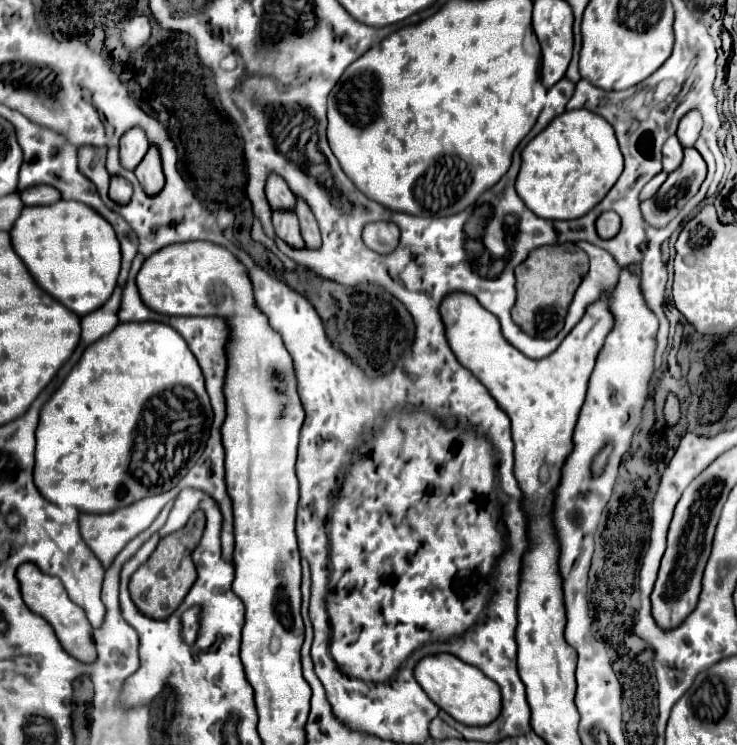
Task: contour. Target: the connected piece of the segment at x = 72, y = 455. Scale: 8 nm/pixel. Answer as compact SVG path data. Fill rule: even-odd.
M161 322L117 324L111 334L83 352L61 388L45 402L37 426L35 486L43 498L65 510L105 514L125 508L145 496L155 496L177 486L205 450L211 424L213 412L203 374L185 340ZM151 452L157 452L155 468L147 468L145 462Z

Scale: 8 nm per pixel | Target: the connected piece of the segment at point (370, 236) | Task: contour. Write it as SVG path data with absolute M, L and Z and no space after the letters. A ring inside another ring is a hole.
M375 222L367 224L363 230L363 242L367 248L379 252L379 254L389 254L395 250L400 240L400 230L395 224L389 222Z

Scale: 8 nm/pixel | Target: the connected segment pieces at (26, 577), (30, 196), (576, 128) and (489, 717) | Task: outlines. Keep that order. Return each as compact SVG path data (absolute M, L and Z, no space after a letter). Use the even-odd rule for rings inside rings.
M25 562L17 568L17 578L21 582L21 594L23 594L23 600L25 604L39 616L43 616L55 630L61 646L71 654L75 656L77 660L81 662L93 662L95 660L95 642L93 642L93 628L85 616L85 610L77 604L73 604L61 584L61 580L57 580L55 576L49 576L49 574L43 574L35 564L31 562Z
M33 186L33 188L27 188L23 190L21 194L21 202L25 206L41 206L41 204L53 204L61 198L61 194L51 188L51 186Z
M571 110L557 116L527 144L521 158L523 164L515 190L533 214L547 220L575 220L585 216L605 198L624 169L613 126L589 110Z
M441 652L441 654L431 654L419 660L415 668L415 680L421 684L425 694L447 714L451 714L457 722L469 724L469 726L483 726L489 724L497 718L501 710L501 692L499 686L489 680L485 674L479 672L479 668L473 668L457 656Z

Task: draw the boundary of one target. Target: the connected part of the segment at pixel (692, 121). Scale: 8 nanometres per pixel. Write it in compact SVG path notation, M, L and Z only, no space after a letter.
M691 110L687 116L683 116L679 130L677 130L677 138L681 140L681 146L693 148L697 138L699 138L701 128L703 128L703 120L701 120L701 114L697 110Z

